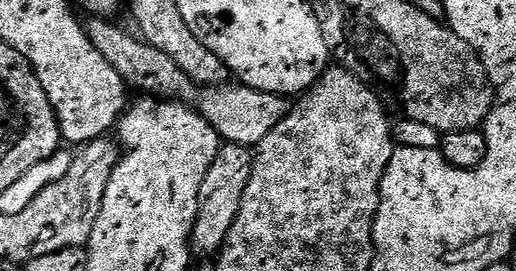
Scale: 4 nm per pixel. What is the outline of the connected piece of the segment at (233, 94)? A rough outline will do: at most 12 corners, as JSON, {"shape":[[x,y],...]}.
{"shape":[[102,17],[88,38],[125,85],[192,106],[227,144],[260,145],[289,98],[196,85],[158,47]]}

